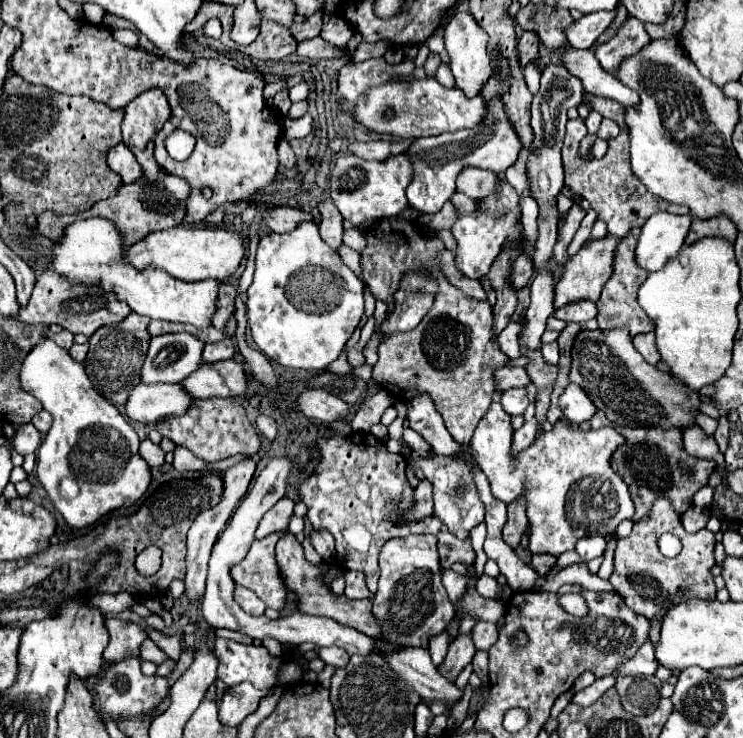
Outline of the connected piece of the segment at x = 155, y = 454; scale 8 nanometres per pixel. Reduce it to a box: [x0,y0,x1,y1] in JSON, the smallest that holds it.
[139,438,165,466]

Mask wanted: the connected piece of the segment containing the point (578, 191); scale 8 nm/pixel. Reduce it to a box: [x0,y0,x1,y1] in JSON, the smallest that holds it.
[563,118,689,238]

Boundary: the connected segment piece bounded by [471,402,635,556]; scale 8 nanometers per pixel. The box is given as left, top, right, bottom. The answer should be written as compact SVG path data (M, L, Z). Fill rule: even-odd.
M491 404L485 416L481 418L479 426L475 428L475 434L471 438L471 446L477 454L477 464L481 472L487 476L491 484L493 496L504 502L506 505L517 498L517 482L527 484L527 516L531 522L531 540L529 540L529 550L533 554L563 554L567 550L575 548L575 542L587 534L599 534L599 536L609 536L615 532L615 528L627 520L633 518L633 502L629 496L627 486L621 482L621 478L611 470L611 454L615 452L617 446L623 444L623 436L613 428L601 428L601 430L571 430L567 422L557 422L551 432L545 432L539 442L535 440L529 450L521 452L519 458L511 458L512 436L514 433L511 424L511 416L501 408L501 404Z

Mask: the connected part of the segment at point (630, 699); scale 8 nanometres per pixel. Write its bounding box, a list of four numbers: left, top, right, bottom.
[615,676,661,716]

